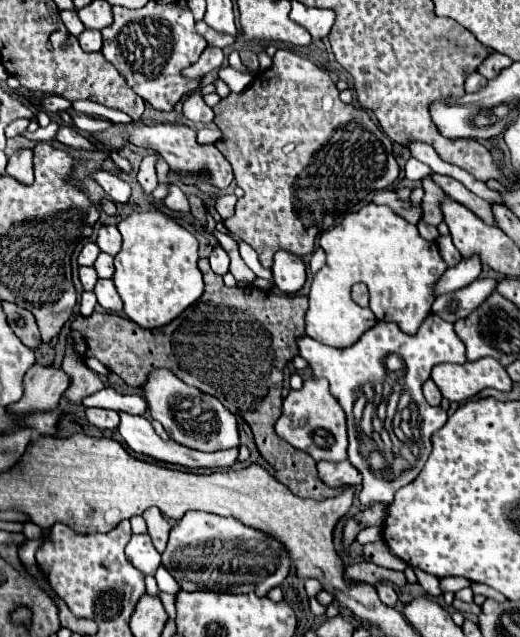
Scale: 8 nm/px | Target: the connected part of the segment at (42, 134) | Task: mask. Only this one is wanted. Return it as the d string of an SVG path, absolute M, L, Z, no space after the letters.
M51 122L47 127L39 127L35 132L29 132L28 130L22 133L22 136L36 142L47 142L54 140L54 136L59 129L60 124L57 122Z

